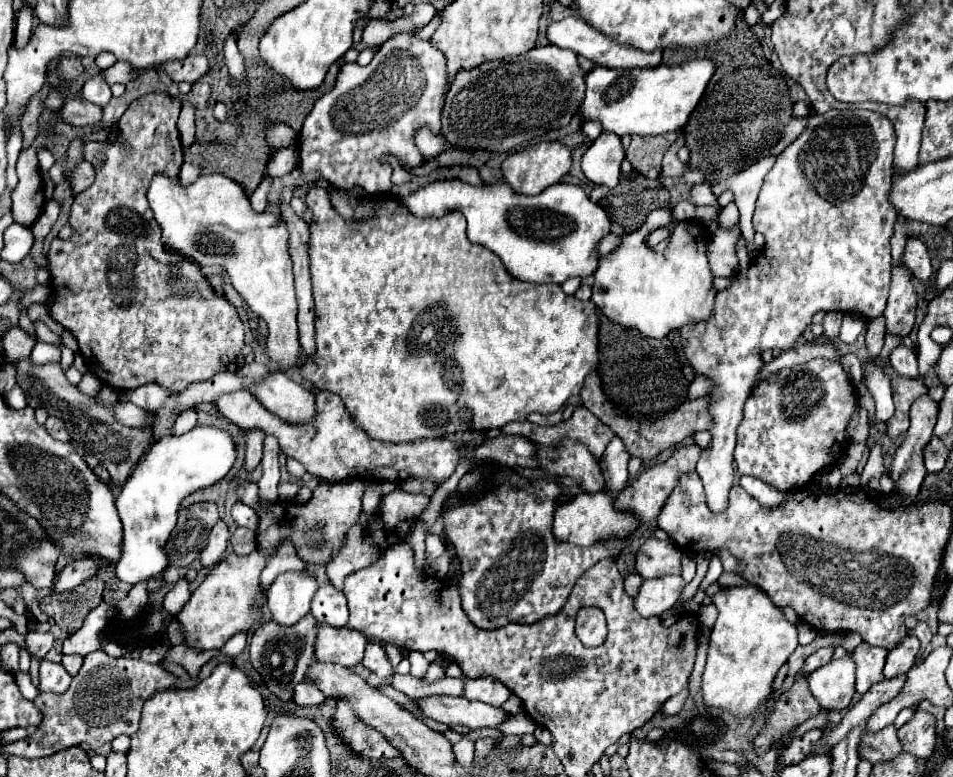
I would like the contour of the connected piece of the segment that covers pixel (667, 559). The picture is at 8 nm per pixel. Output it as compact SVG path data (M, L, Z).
M647 540L637 552L637 572L643 578L659 578L681 572L681 550L671 540Z

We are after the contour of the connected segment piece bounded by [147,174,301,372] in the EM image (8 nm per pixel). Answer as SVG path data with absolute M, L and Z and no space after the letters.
M209 174L199 176L195 184L183 188L179 178L169 180L165 176L155 176L149 192L147 192L149 206L155 214L155 220L161 226L163 232L163 244L191 260L195 260L199 266L219 264L229 274L233 288L239 292L239 296L247 302L247 306L267 322L269 336L267 336L267 358L279 366L279 370L289 370L299 364L299 332L297 332L297 300L293 290L293 266L289 256L289 232L287 224L283 222L283 216L271 214L271 212L255 212L249 196L239 188L239 184L223 174Z

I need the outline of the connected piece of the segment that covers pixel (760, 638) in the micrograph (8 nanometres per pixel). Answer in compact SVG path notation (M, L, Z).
M737 586L713 596L719 618L709 638L707 666L703 672L703 702L727 710L735 720L753 718L769 700L779 668L797 648L797 628L785 620L779 606L757 586Z

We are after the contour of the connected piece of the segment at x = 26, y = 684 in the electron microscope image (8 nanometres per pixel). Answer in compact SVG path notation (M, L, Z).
M29 672L15 674L15 680L17 680L17 686L19 686L19 690L21 690L21 694L23 694L25 698L33 700L33 698L39 694L39 692L37 692L37 688L33 686L33 682L31 682L31 676L29 676Z

